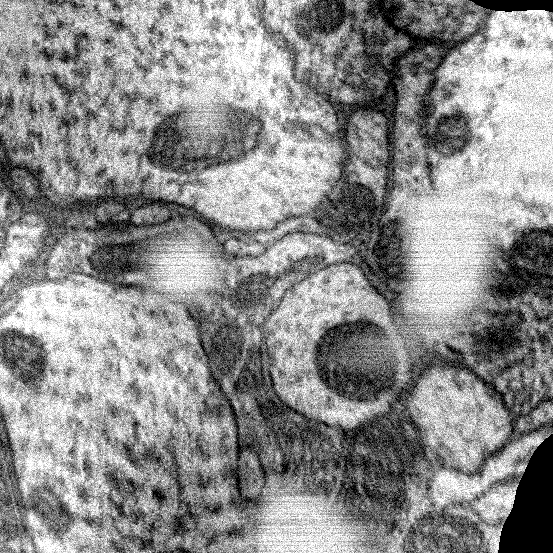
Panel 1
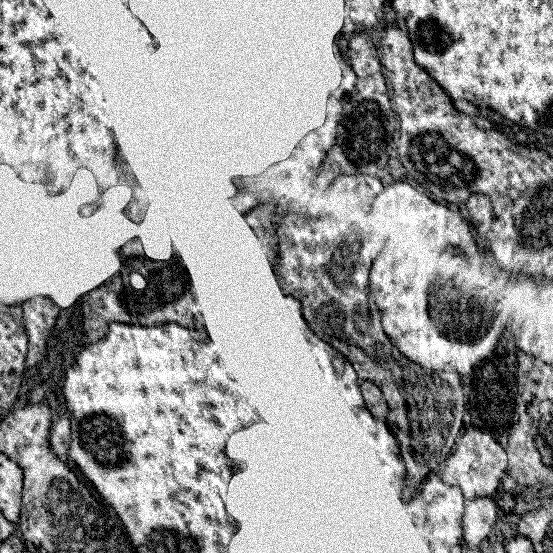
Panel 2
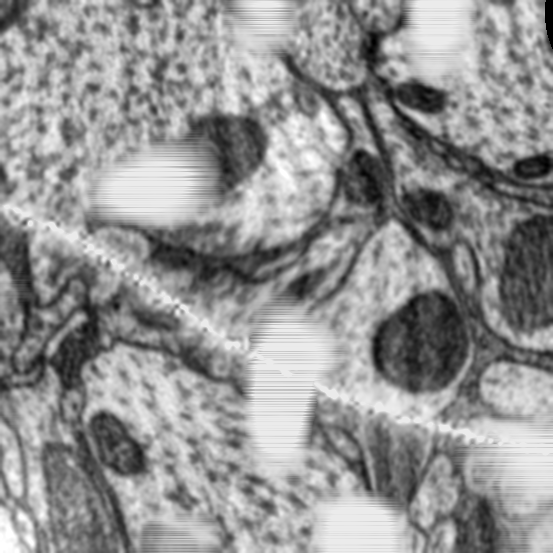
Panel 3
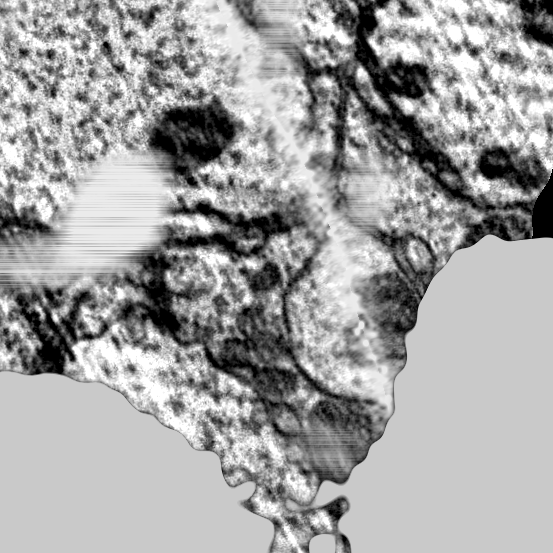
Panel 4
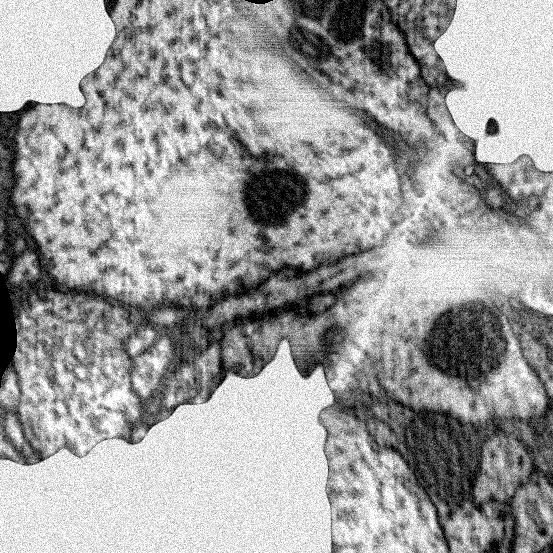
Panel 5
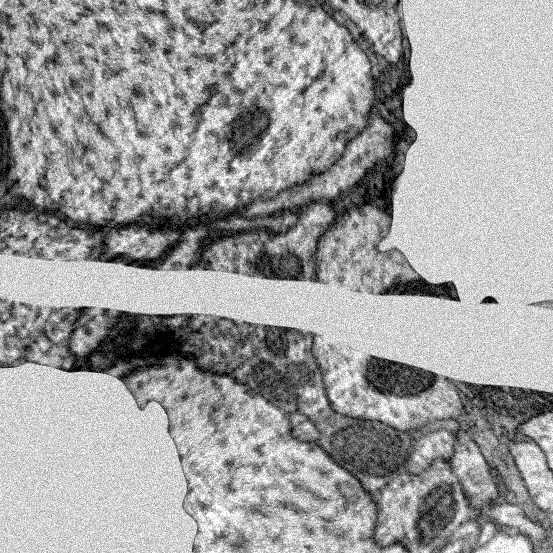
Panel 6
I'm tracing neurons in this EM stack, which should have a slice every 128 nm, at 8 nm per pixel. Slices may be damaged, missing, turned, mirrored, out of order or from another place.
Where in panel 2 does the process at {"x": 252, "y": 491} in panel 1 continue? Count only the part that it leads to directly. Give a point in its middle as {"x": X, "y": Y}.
{"x": 375, "y": 399}

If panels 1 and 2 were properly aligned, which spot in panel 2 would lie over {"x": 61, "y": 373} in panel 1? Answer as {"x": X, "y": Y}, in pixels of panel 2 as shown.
{"x": 131, "y": 434}

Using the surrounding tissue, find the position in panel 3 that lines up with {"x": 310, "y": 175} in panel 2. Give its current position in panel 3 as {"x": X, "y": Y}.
{"x": 308, "y": 222}

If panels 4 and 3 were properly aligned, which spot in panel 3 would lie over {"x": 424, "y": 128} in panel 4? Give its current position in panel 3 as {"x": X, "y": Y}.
{"x": 456, "y": 141}

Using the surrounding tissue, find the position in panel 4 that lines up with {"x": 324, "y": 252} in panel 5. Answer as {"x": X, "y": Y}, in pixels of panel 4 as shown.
{"x": 244, "y": 197}

